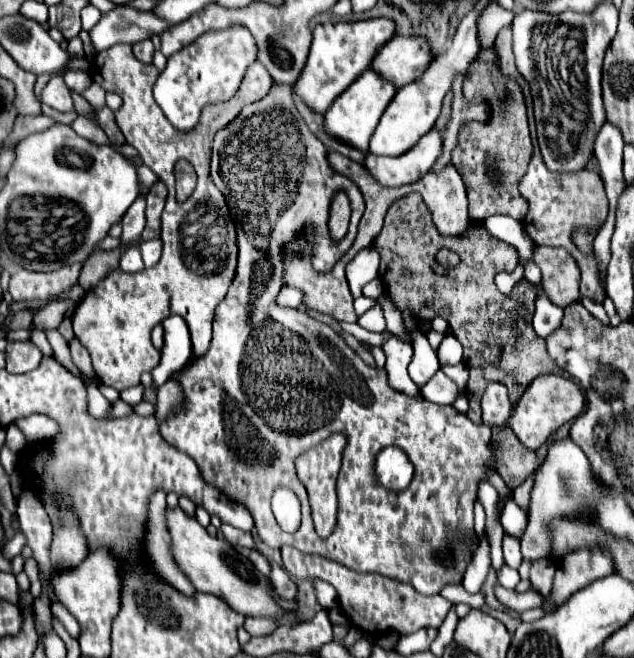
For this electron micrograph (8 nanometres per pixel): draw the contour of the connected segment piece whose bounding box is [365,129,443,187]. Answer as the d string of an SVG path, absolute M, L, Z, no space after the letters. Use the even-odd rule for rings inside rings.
M431 129L427 135L419 139L415 147L411 147L407 153L399 157L379 157L379 155L367 155L365 167L371 171L375 179L379 179L387 187L401 187L407 183L415 183L425 173L431 171L433 163L441 155L443 137L441 131Z

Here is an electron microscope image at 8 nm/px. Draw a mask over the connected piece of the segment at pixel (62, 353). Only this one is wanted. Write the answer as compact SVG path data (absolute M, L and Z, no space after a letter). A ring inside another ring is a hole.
M47 331L47 339L49 339L49 343L51 343L53 351L55 351L55 359L57 359L63 367L67 367L67 369L69 369L69 371L73 371L75 375L79 375L77 367L75 367L75 365L73 365L73 361L71 361L69 347L67 347L65 339L59 335L59 331Z

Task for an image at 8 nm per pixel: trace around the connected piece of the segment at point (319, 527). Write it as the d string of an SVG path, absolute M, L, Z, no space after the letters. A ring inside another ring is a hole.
M333 433L325 441L317 443L315 447L303 451L295 461L295 471L299 481L308 492L312 509L312 518L316 518L316 531L320 537L331 535L335 529L335 515L337 515L337 499L335 499L335 475L341 467L341 455L347 445L347 437L343 433Z

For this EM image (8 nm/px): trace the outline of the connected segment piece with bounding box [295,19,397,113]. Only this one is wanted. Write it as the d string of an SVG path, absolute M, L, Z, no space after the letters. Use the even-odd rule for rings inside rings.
M369 19L355 23L323 23L313 29L313 45L307 65L295 85L299 97L317 113L325 113L327 107L343 93L363 71L371 67L377 51L395 35L397 25L391 19Z

